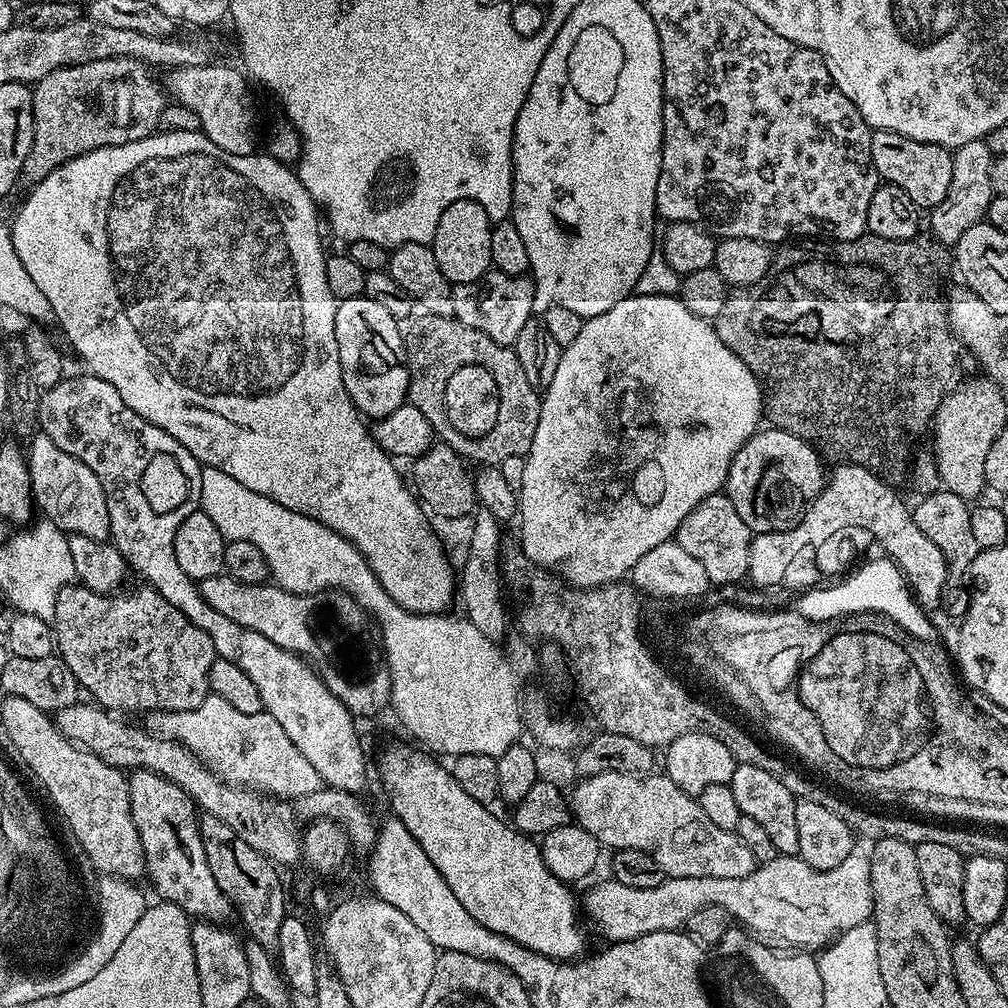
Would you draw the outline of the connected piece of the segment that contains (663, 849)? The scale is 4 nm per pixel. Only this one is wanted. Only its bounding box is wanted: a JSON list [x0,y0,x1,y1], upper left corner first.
[570,772,757,878]

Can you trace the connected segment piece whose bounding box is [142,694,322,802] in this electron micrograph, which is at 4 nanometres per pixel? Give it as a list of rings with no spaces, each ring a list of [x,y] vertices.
[[[208,695],[202,706],[194,706],[194,710],[178,710],[177,712],[150,712],[143,717],[143,727],[167,740],[177,740],[196,755],[203,764],[207,764],[221,780],[238,788],[251,788],[252,791],[279,798],[285,802],[301,800],[306,794],[314,794],[322,786],[318,770],[303,756],[302,750],[290,742],[286,730],[274,722],[269,712],[258,714],[241,714],[226,702],[226,698]]]

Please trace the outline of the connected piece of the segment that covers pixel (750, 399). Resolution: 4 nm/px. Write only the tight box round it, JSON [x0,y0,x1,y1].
[520,296,766,589]

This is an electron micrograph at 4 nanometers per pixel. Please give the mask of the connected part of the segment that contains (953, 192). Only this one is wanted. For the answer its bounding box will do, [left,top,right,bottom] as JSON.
[930,140,993,246]

